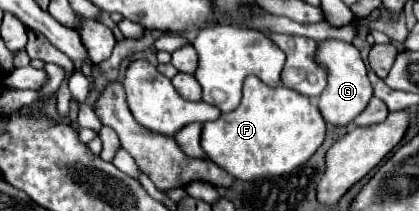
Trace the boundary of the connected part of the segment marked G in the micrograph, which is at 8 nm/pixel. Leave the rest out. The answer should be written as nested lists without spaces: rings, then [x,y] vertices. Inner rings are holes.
[[[325,39],[317,43],[315,61],[327,69],[327,89],[321,93],[317,103],[323,119],[333,125],[351,125],[351,121],[367,107],[369,99],[373,97],[373,89],[367,79],[367,67],[359,51],[351,43],[339,39]]]

